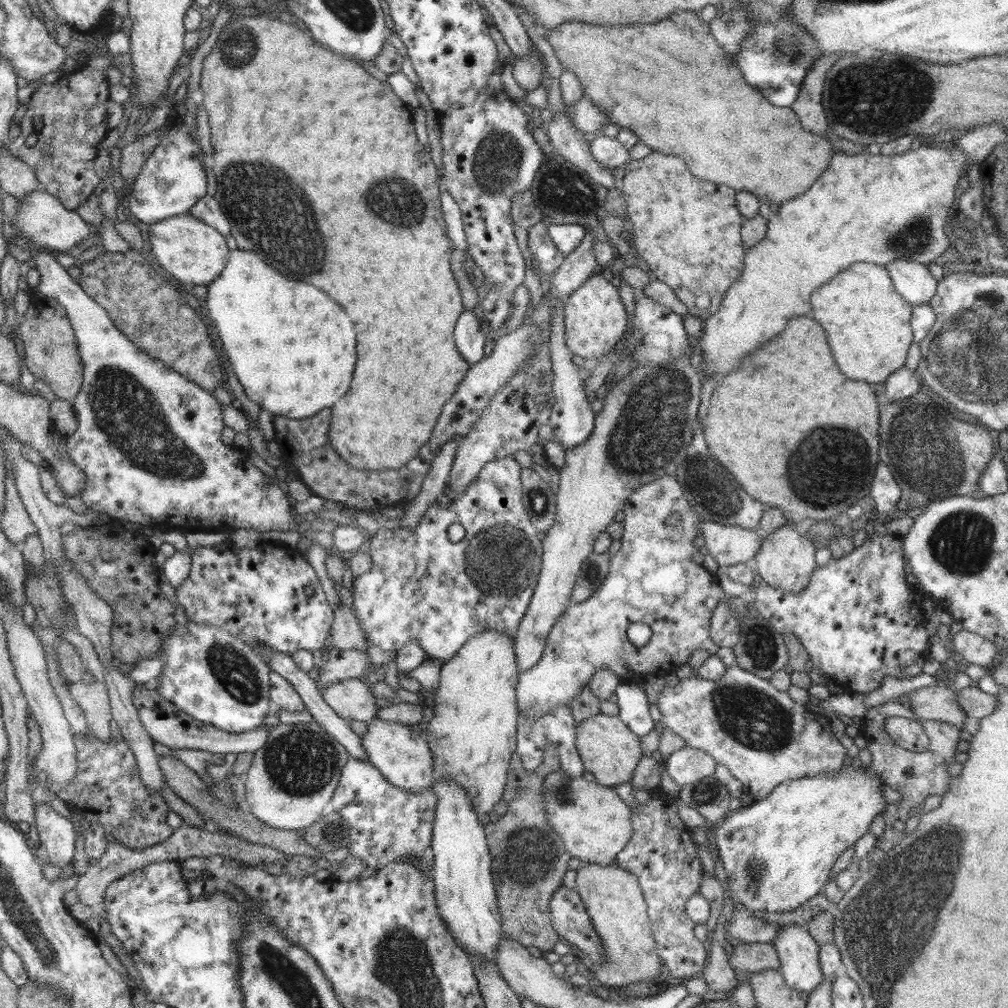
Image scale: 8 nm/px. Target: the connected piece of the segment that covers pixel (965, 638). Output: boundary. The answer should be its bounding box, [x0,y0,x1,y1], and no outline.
[952,630,998,667]

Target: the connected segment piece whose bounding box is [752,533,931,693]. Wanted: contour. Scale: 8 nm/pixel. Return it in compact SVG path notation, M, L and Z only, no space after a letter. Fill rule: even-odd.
M874 533L867 537L864 543L860 547L854 547L852 552L846 554L841 558L832 557L828 564L825 566L817 566L812 571L811 579L807 588L804 588L804 592L792 593L782 592L772 588L768 583L762 581L756 589L756 600L752 606L754 611L760 614L764 619L768 620L776 632L791 633L793 636L800 639L802 647L805 648L806 653L812 660L813 667L820 670L826 677L830 677L834 682L842 688L844 693L866 693L876 690L884 681L885 677L894 677L898 680L910 679L918 674L923 673L923 666L928 660L931 659L929 652L930 642L928 632L926 632L927 620L922 611L922 596L916 596L914 590L908 588L906 582L906 570L904 570L904 548L903 541L899 537L895 537L893 534L885 536L879 536L878 533Z

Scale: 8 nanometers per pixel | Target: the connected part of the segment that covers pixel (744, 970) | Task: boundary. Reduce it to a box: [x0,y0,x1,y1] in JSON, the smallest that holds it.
[728,943,779,978]

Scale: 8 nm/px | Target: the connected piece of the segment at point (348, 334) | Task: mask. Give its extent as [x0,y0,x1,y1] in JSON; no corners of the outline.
[203,250,356,419]

